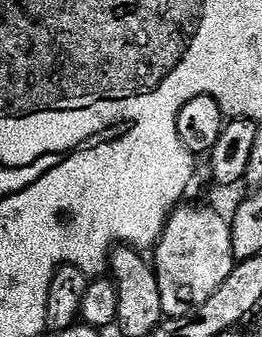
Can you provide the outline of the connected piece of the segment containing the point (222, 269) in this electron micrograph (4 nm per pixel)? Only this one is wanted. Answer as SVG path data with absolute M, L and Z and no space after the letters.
M178 205L177 209L169 215L165 223L165 231L155 243L151 254L151 261L157 272L159 280L159 300L163 300L163 315L166 319L185 316L193 309L199 308L218 292L220 285L229 276L235 265L233 256L233 227L230 219L225 218L217 210L208 210L205 206Z

